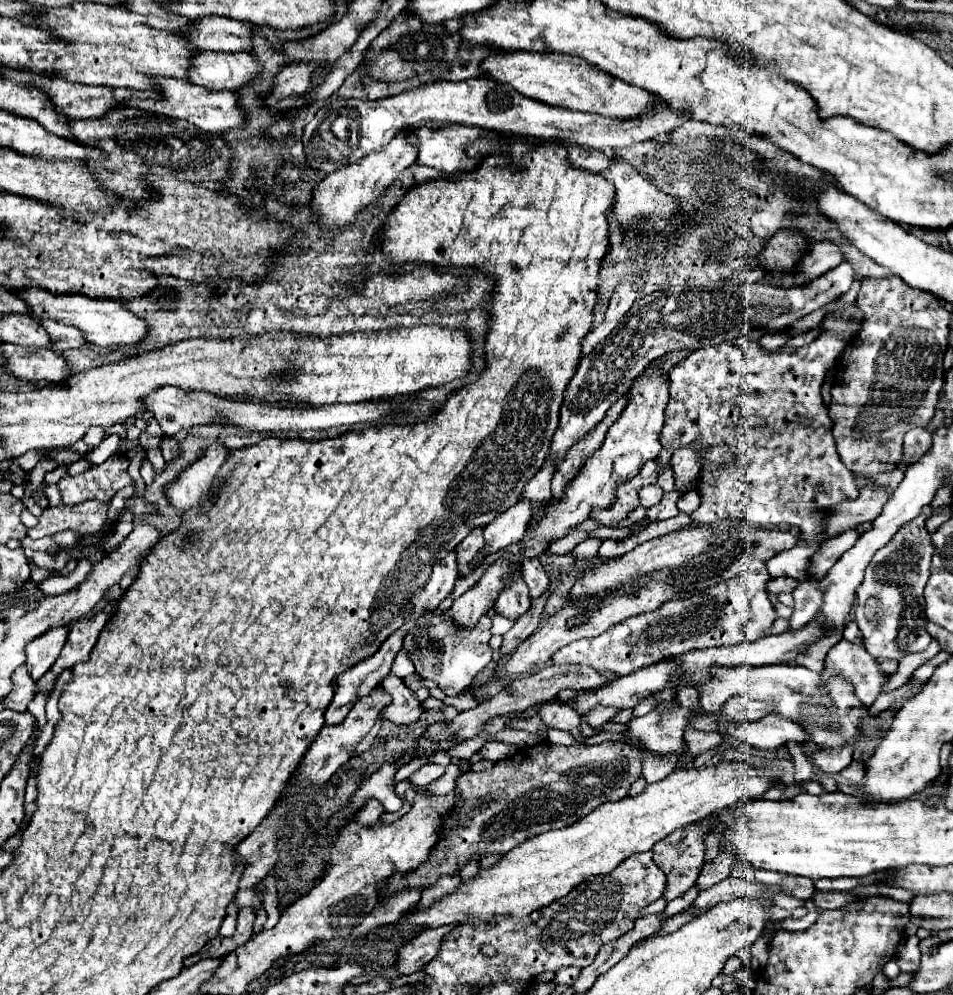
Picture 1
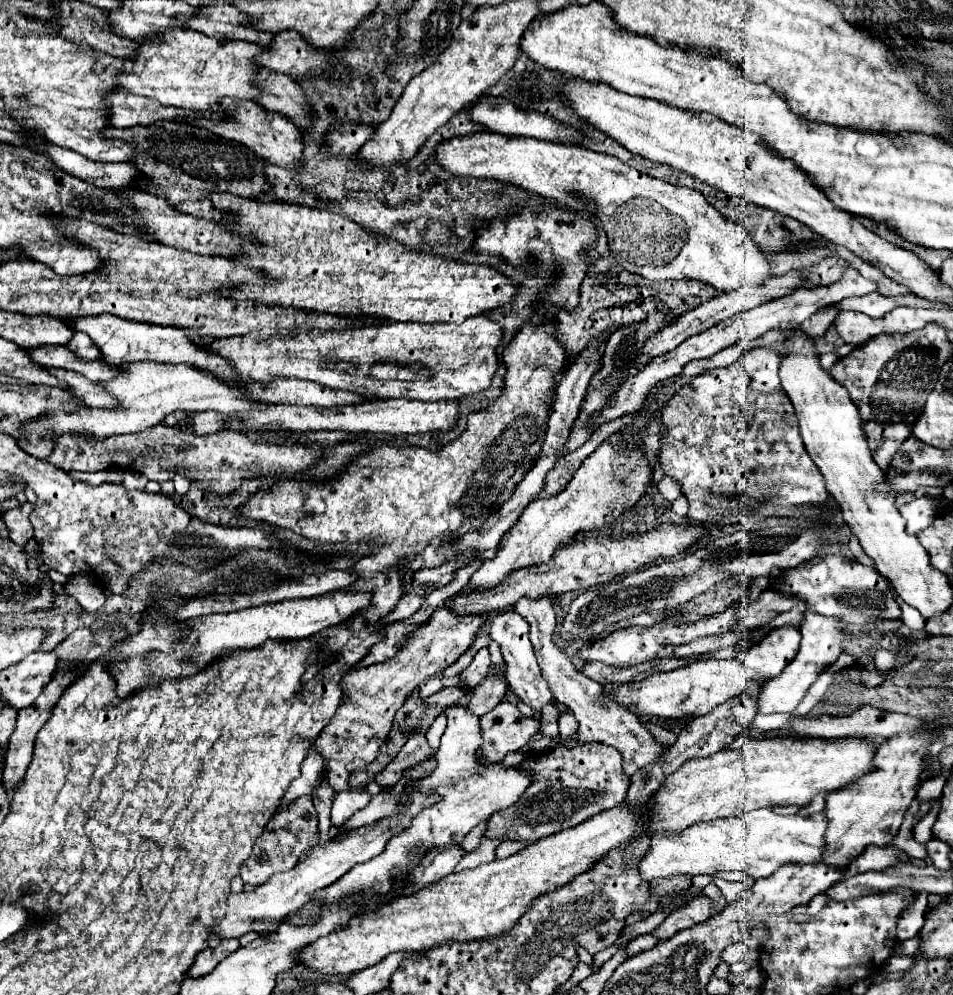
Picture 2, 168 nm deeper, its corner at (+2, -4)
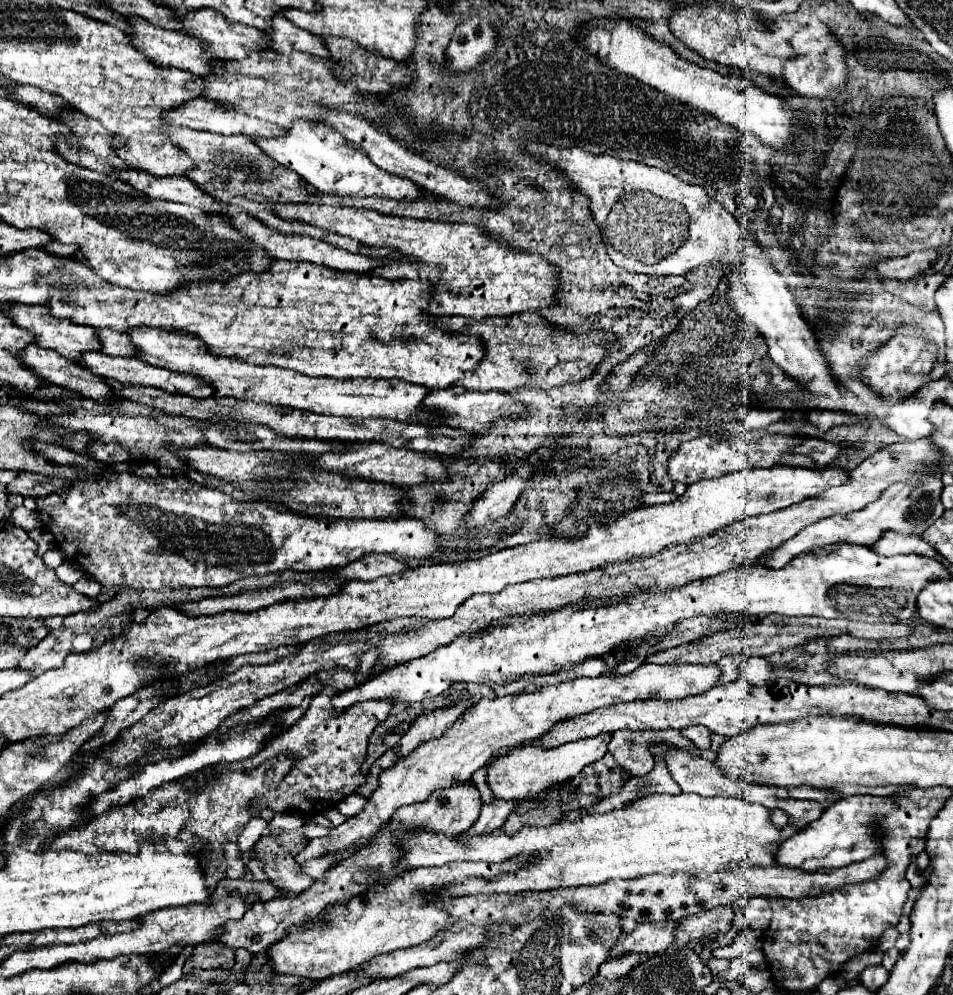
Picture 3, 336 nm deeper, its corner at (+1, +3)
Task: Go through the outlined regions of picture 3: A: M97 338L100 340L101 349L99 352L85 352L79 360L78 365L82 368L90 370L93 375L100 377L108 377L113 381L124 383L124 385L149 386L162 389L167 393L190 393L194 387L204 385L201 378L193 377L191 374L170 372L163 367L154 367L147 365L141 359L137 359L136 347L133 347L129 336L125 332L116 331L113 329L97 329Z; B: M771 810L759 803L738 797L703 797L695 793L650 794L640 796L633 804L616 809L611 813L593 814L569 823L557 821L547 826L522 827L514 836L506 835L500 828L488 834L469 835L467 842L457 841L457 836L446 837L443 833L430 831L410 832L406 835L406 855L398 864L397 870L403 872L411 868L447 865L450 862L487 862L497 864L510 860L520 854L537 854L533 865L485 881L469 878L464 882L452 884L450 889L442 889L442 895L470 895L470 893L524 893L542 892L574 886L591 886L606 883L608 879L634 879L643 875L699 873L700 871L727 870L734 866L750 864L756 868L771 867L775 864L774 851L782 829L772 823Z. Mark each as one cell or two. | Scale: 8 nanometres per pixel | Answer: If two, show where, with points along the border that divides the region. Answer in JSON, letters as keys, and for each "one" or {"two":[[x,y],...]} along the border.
{"A":{"two":[[99,352],[110,355],[135,356]]},"B":"one"}

